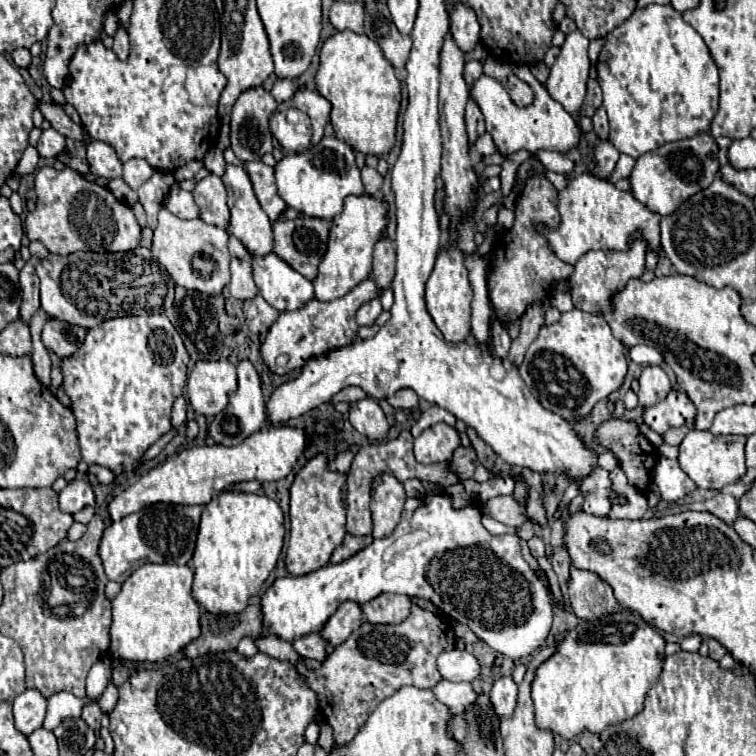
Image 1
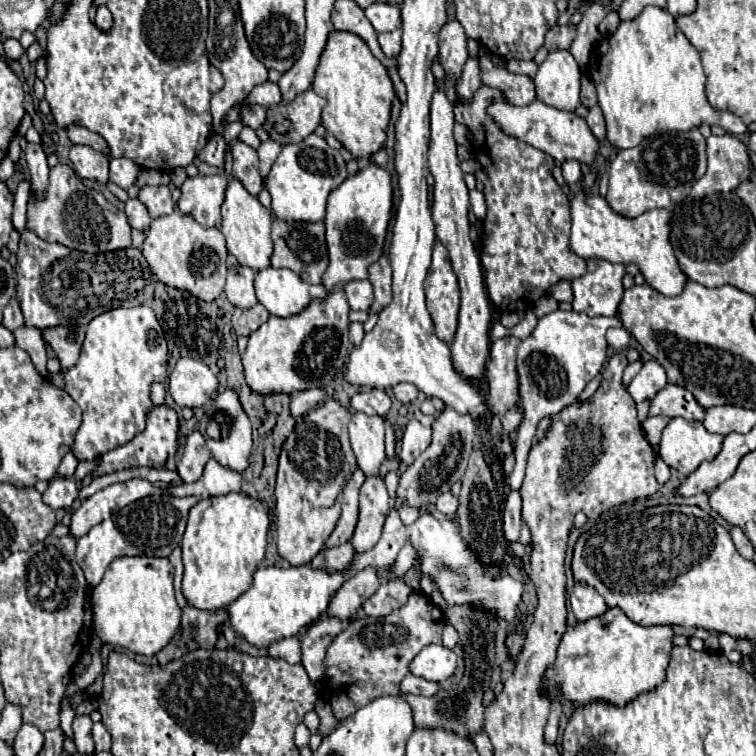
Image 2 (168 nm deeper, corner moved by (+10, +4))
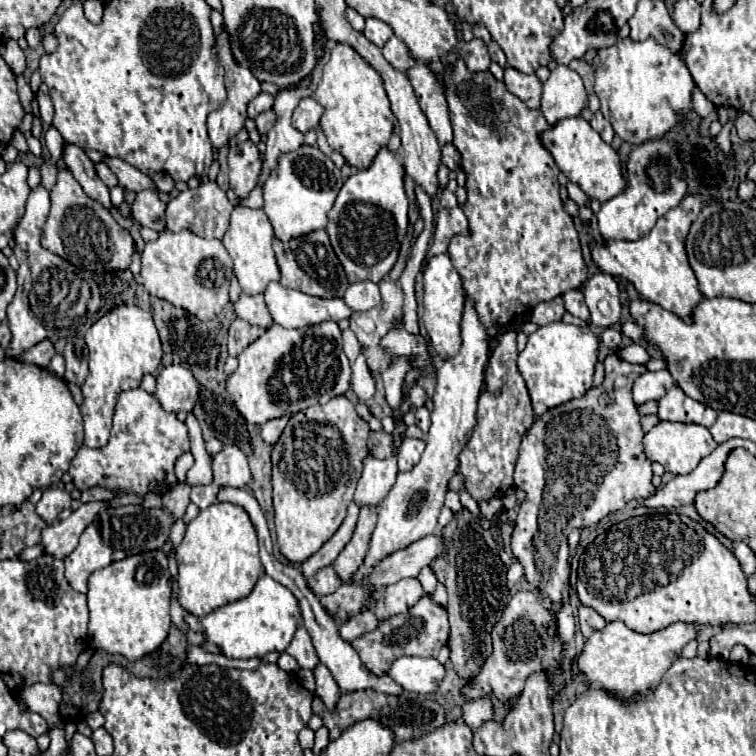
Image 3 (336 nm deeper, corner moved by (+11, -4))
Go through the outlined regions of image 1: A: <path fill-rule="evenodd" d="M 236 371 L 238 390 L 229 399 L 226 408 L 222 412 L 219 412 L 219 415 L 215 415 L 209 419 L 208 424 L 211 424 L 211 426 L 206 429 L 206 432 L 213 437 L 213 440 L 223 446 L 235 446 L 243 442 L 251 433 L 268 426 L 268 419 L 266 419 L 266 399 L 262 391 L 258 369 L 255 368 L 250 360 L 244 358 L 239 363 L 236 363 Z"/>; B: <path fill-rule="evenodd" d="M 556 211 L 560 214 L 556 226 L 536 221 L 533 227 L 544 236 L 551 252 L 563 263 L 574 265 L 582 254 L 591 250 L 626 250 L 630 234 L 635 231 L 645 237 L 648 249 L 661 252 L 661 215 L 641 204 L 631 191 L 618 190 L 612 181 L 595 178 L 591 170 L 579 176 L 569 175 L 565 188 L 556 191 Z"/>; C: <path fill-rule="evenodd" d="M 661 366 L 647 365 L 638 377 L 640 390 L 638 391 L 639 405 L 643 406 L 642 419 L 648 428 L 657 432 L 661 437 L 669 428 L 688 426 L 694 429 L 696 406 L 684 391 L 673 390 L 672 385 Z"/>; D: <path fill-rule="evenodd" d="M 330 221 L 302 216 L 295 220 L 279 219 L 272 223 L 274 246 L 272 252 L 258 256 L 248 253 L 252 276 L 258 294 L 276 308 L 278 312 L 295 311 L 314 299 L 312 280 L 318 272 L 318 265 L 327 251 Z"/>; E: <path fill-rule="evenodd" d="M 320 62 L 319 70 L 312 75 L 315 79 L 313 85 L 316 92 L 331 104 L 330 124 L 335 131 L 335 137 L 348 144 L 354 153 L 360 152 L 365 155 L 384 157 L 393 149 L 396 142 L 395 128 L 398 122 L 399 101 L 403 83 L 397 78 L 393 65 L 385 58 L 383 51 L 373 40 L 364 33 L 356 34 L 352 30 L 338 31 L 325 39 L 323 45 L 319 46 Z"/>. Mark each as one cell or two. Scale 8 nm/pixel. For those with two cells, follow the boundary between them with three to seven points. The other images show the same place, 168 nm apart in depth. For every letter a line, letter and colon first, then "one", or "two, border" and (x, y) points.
A: one
B: one
C: two, border (671, 388), (664, 398), (643, 407)
D: two, border (272, 251), (292, 267), (311, 281)
E: one

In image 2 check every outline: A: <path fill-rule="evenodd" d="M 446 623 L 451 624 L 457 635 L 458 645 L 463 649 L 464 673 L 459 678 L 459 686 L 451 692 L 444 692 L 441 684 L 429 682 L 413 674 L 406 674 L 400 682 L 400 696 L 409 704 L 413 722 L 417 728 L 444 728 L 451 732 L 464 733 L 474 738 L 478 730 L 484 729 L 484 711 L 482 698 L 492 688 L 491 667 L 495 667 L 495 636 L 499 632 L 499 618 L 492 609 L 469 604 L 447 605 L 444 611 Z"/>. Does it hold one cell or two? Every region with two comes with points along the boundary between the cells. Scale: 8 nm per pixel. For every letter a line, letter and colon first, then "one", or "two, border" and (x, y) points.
A: two, border (441, 689), (429, 696), (408, 692), (400, 693)

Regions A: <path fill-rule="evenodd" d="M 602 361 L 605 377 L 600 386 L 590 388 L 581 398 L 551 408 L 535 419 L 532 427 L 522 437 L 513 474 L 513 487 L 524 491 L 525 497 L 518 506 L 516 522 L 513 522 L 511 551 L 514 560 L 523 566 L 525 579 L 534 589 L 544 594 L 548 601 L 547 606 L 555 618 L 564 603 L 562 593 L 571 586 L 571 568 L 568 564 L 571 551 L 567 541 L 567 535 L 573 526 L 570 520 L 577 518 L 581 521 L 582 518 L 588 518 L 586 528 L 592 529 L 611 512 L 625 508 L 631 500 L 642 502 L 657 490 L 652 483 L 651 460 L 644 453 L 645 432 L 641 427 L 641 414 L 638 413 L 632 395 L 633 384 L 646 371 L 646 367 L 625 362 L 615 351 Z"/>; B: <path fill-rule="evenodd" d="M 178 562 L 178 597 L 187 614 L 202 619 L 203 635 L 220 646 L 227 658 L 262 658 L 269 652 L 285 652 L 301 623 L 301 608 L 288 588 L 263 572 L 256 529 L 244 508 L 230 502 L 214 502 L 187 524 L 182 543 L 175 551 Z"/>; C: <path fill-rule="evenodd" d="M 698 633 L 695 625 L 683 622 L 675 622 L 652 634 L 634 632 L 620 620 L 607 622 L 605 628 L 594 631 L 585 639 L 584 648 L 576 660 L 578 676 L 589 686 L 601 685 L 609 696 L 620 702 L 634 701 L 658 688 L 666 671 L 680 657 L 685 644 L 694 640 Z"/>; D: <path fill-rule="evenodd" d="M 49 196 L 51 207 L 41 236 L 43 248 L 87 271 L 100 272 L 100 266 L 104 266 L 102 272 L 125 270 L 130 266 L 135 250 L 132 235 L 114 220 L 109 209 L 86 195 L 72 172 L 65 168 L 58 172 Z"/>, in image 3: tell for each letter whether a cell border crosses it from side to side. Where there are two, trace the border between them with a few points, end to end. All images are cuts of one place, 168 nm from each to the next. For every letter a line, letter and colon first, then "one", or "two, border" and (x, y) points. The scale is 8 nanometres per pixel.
A: one
B: two, border (262, 571), (246, 595), (221, 605), (200, 618)
C: one
D: one

